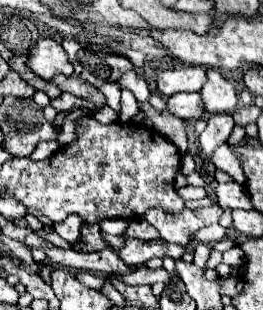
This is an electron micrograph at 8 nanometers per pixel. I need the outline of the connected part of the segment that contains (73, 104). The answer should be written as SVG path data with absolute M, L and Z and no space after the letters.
M62 93L58 98L52 99L50 104L57 110L72 110L73 108L87 108L94 110L94 105L86 100L82 100L70 93Z

